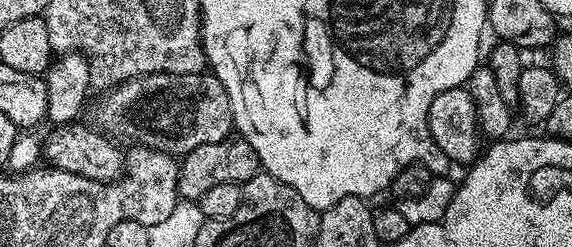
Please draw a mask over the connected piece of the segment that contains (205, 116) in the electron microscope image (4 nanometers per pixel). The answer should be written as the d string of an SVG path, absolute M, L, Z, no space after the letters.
M166 71L140 75L123 81L118 87L110 87L100 98L95 123L104 134L117 141L130 139L130 144L150 147L174 157L183 157L189 151L199 149L199 145L211 145L211 141L228 139L235 131L227 89L223 89L223 81L219 81L219 77L205 71L186 75L172 75Z

